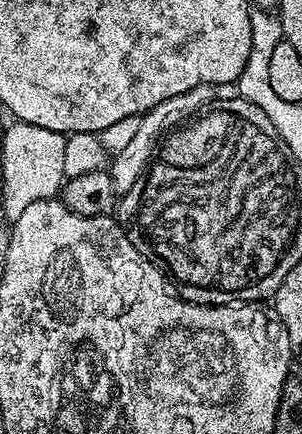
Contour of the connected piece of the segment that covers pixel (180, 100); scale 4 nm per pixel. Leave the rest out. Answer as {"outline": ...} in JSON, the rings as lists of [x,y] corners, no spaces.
{"outline":[[[212,84],[196,85],[187,92],[177,93],[174,97],[160,101],[158,105],[141,116],[140,129],[136,129],[136,137],[132,137],[132,141],[128,141],[128,145],[124,145],[124,149],[113,152],[108,163],[115,196],[122,197],[130,190],[133,192],[139,186],[140,180],[145,176],[156,154],[156,141],[161,140],[175,127],[185,123],[187,119],[193,119],[198,112],[206,110],[211,103],[215,102],[216,94],[214,95],[214,93],[216,93],[216,87]]]}

